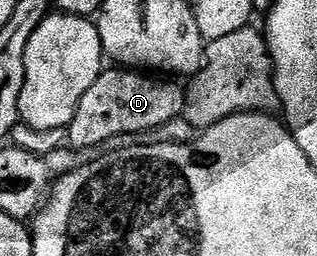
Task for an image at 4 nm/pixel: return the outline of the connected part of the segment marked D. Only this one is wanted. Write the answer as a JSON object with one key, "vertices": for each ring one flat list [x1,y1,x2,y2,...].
{"vertices":[[133,68,103,69,96,84,84,92,76,108,76,116,70,121,69,145,78,150,90,150,109,138,118,138,121,134,142,134,172,121,176,116,178,118,185,108,187,91,174,82,177,81,151,76]]}

